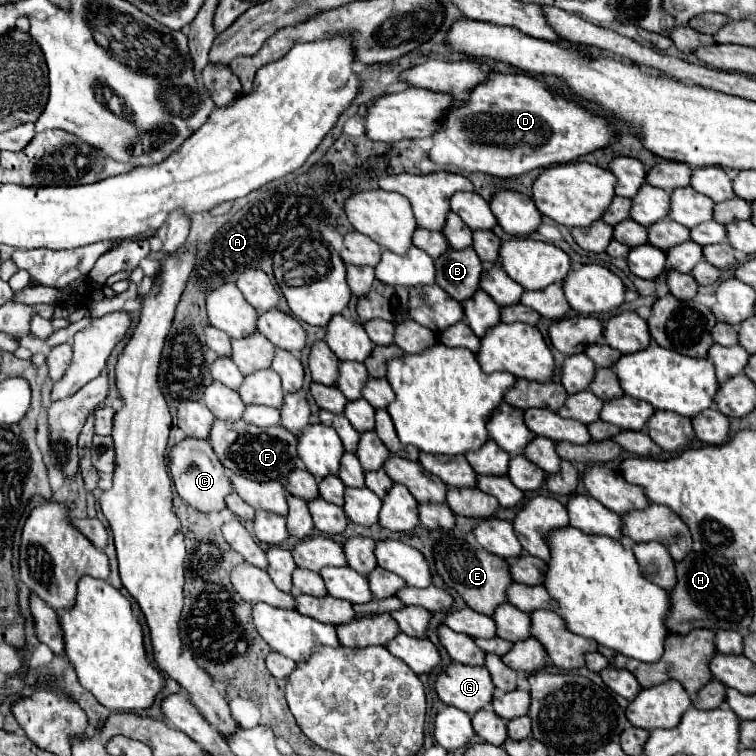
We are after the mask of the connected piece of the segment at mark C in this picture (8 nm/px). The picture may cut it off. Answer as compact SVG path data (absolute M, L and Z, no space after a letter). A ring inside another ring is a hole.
M182 439L180 443L176 443L168 453L168 469L178 495L198 511L210 513L226 507L224 499L232 491L230 479L226 477L224 465L218 461L206 439Z

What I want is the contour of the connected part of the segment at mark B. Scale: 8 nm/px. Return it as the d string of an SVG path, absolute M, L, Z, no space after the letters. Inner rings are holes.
M472 247L462 251L446 249L444 255L434 259L436 283L456 301L466 301L478 291L482 263Z

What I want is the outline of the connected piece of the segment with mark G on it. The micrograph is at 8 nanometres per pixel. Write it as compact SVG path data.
M456 661L438 673L434 687L440 701L466 711L468 715L480 711L494 695L494 683L484 667L470 667Z

